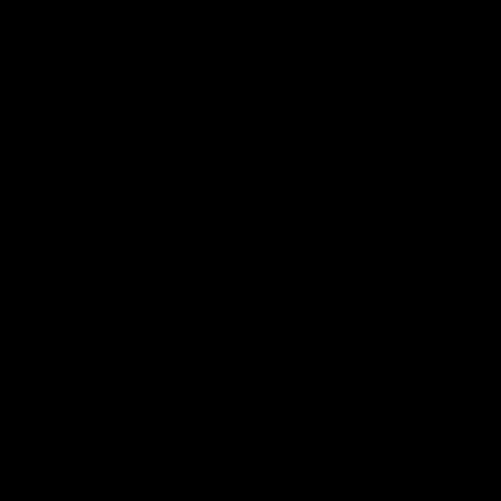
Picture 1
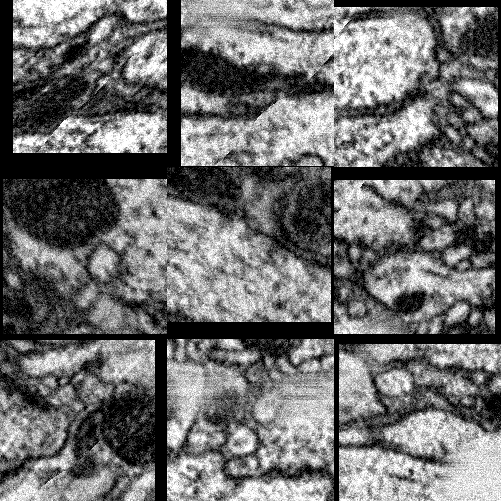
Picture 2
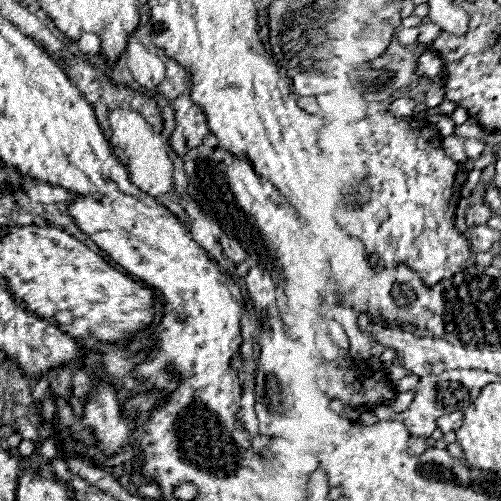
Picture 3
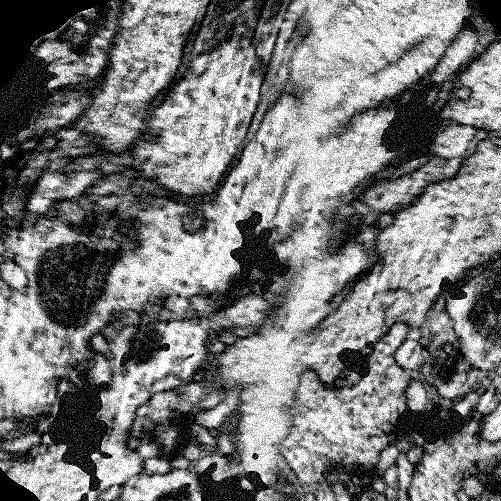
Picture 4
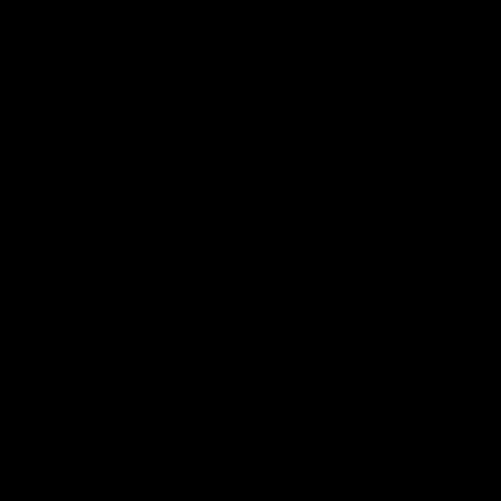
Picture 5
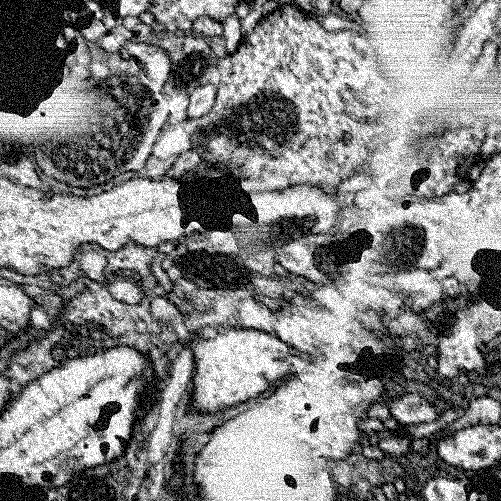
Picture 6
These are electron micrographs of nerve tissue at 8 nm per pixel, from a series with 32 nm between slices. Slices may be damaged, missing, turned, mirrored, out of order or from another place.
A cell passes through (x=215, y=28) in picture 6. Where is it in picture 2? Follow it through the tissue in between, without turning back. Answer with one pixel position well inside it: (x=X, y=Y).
(x=253, y=356)

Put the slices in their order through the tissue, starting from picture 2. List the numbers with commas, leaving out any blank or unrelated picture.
2, 4, 3, 6

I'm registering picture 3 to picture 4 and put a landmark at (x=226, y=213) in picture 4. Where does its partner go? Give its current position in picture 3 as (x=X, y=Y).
(x=171, y=282)

